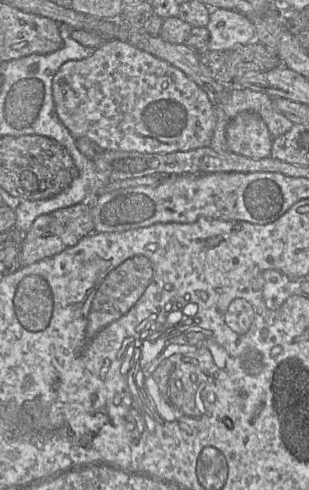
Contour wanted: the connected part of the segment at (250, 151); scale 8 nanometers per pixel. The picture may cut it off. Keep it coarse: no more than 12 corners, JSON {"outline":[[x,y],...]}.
{"outline":[[249,111],[229,122],[231,152],[254,159],[270,156],[266,123]]}

